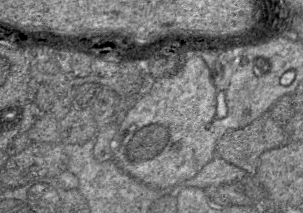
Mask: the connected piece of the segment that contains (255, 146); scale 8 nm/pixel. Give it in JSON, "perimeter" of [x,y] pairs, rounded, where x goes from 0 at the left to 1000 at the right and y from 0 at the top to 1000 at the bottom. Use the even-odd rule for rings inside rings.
{"perimeter":[[[871,535],[802,601],[746,620],[713,676],[713,732],[842,826],[858,732],[944,667],[937,592]]]}

